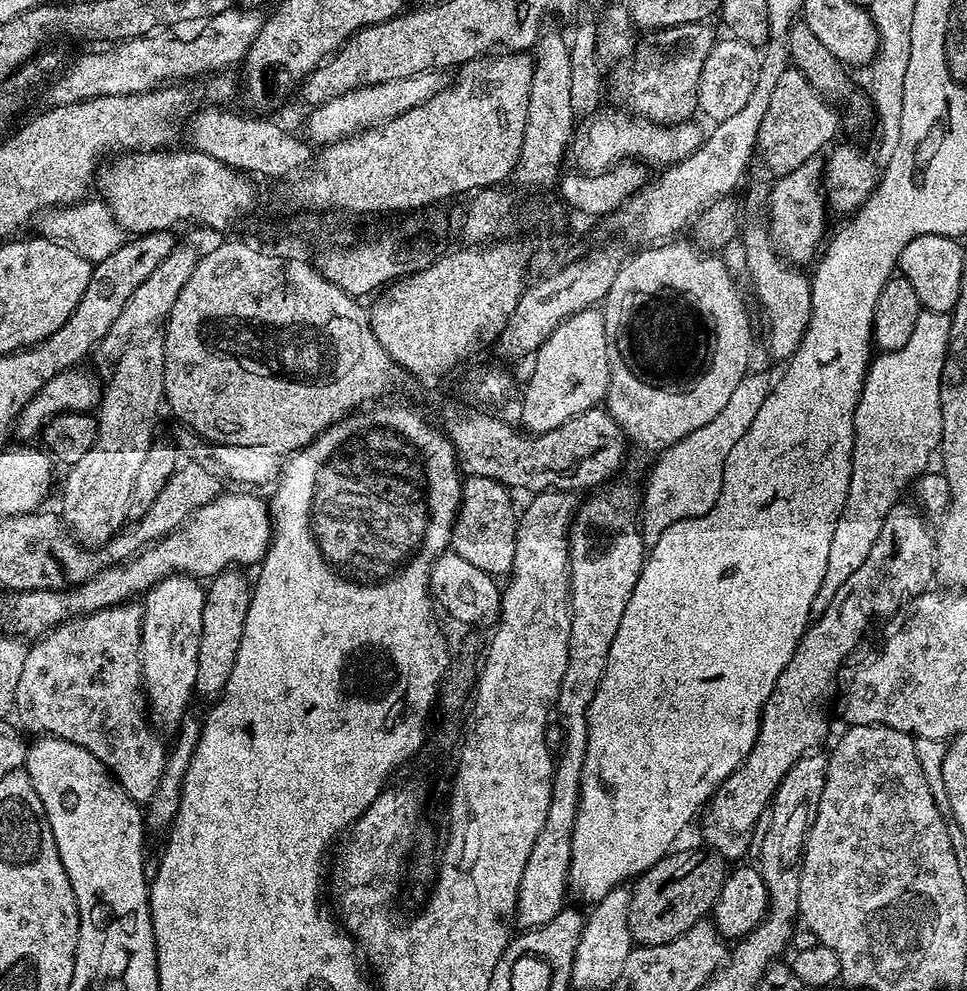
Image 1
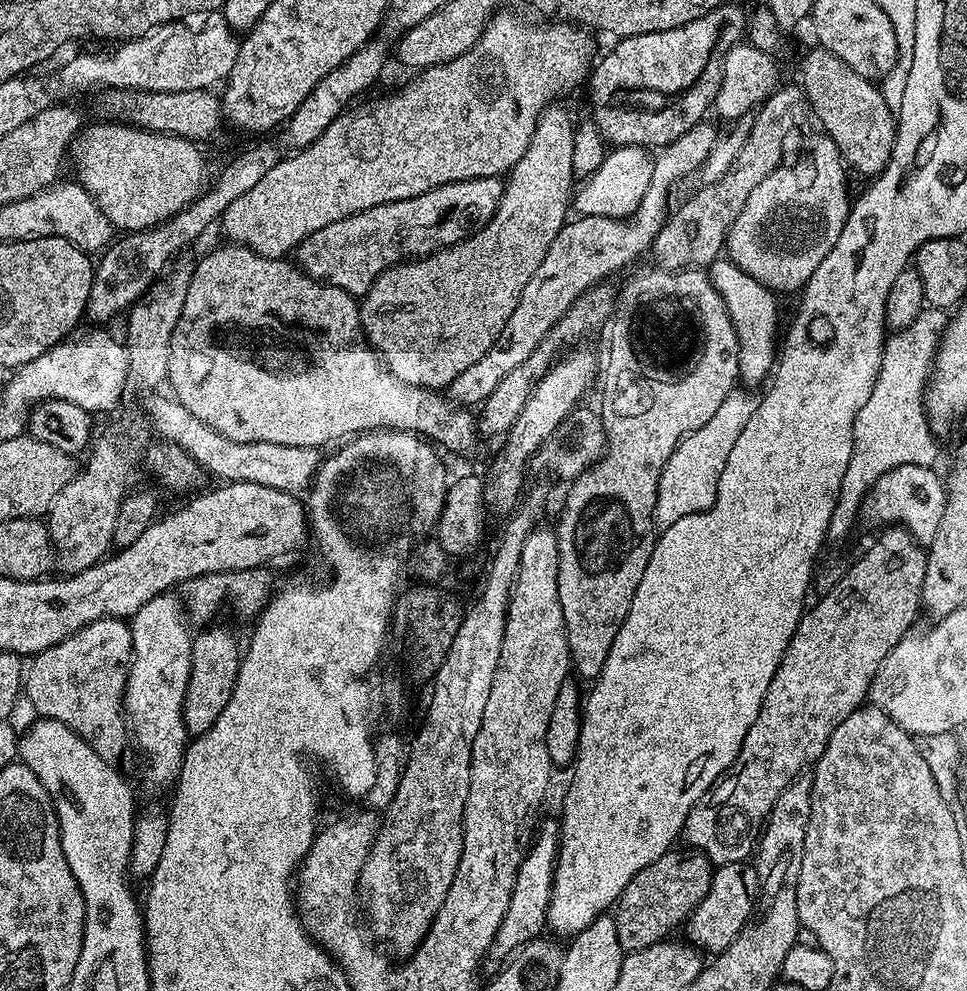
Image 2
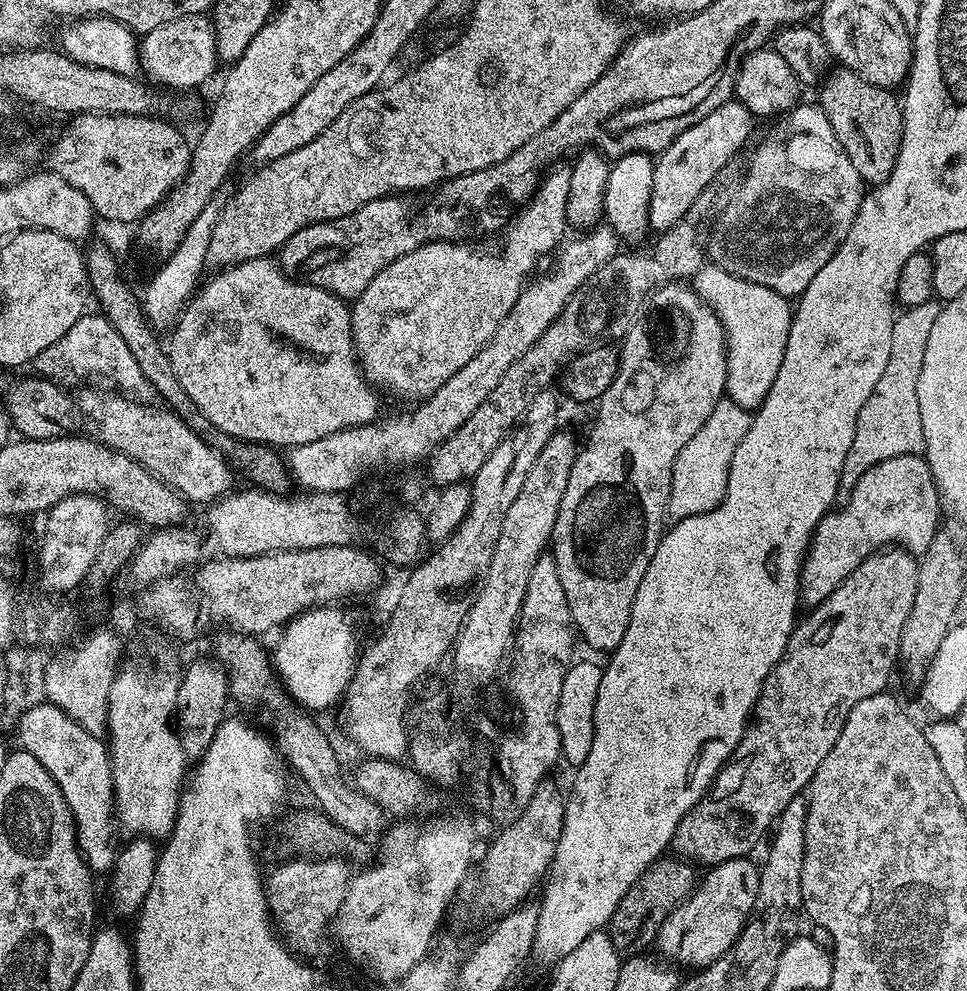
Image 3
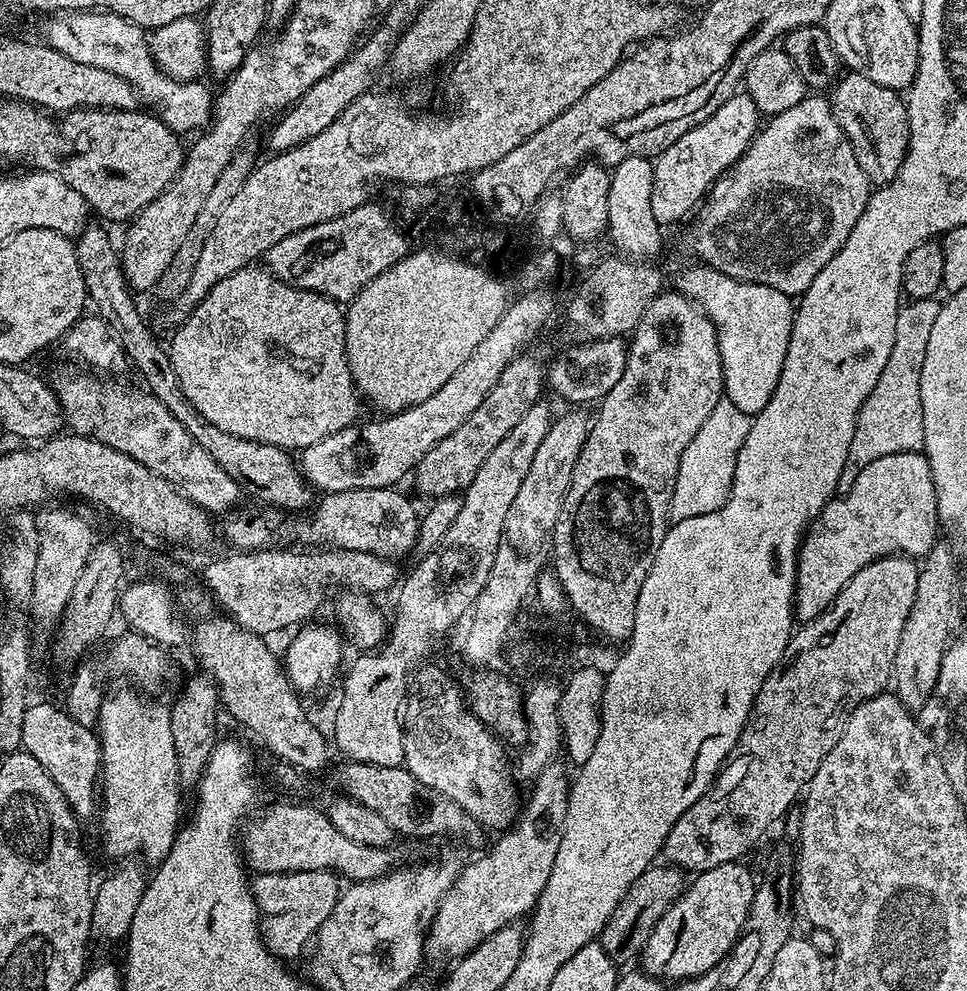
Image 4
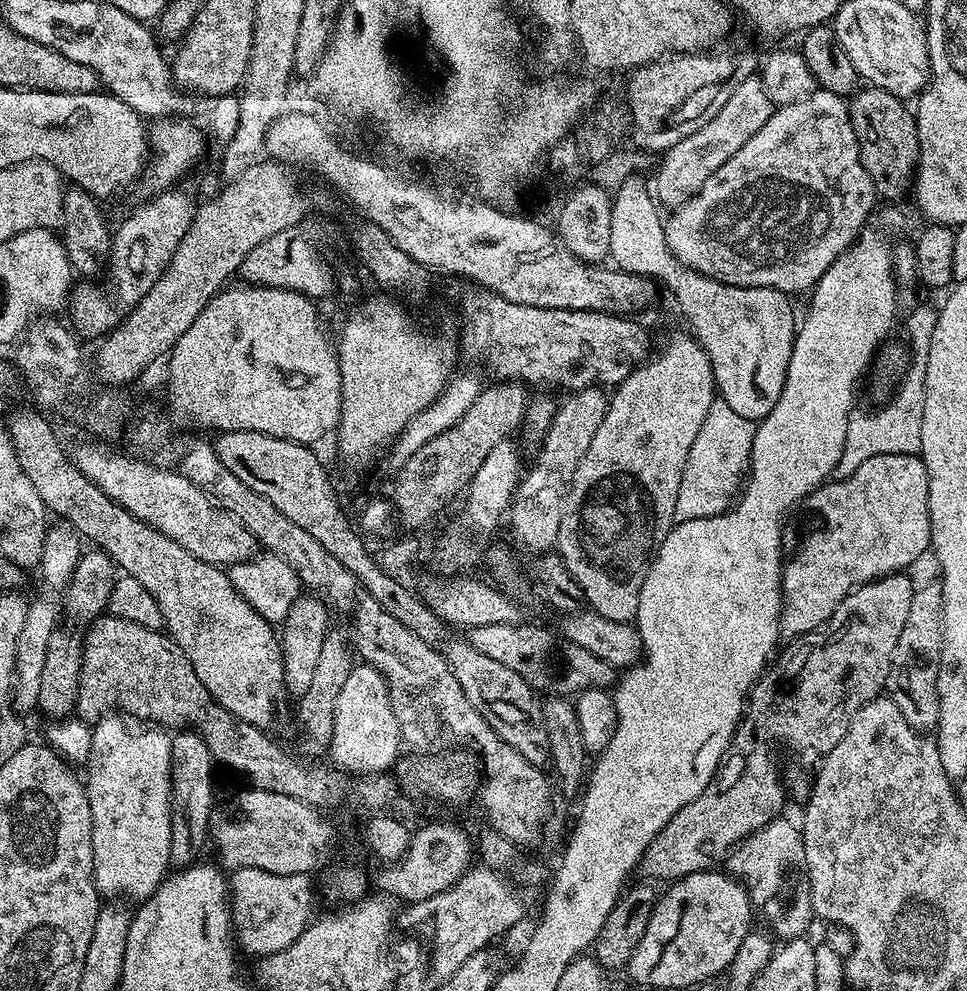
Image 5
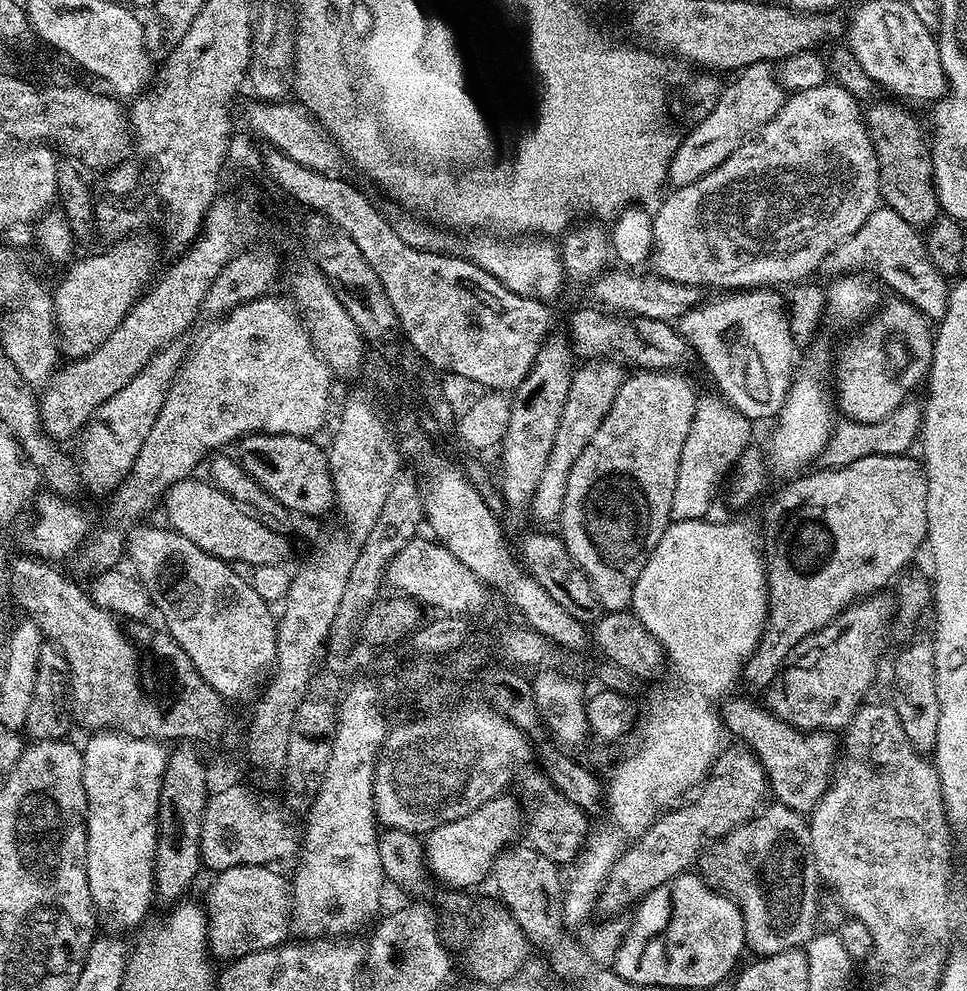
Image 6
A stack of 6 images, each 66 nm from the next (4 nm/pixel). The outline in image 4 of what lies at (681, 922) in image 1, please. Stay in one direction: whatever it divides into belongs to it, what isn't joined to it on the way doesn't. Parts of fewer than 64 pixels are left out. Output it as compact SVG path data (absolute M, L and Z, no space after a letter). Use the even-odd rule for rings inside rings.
M667 862L653 863L651 868L647 868L638 878L634 878L622 902L614 906L614 914L610 914L598 937L602 950L606 950L606 954L618 966L628 966L624 964L635 961L644 951L654 926L658 926L658 918L662 918L662 914L670 910L672 903L684 893L685 887L686 876L681 869Z

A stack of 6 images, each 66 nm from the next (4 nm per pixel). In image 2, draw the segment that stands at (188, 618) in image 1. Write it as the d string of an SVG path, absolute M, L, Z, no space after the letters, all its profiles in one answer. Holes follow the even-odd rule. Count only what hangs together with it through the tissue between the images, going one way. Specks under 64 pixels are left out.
M165 594L163 596L155 596L150 598L150 602L146 602L142 606L142 610L138 610L130 618L130 627L132 629L132 665L128 667L128 681L126 682L126 690L124 691L124 714L127 723L130 725L130 736L142 751L148 755L148 765L144 768L144 780L148 784L153 784L156 788L164 788L175 785L180 779L180 771L182 770L182 762L184 761L184 750L189 743L190 737L184 728L184 699L186 698L186 686L190 682L190 654L192 653L192 637L193 629L190 627L189 621L186 619L185 606L181 597L176 594Z

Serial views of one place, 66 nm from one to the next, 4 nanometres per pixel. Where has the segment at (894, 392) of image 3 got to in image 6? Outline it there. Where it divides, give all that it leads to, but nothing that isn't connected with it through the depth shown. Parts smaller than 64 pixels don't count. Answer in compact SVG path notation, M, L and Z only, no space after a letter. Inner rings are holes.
M909 398L905 400L902 406L898 406L898 410L894 410L890 414L886 414L886 418L882 418L878 422L870 422L863 424L857 420L844 420L837 423L833 427L830 438L826 442L826 446L821 449L818 460L822 462L824 468L845 468L850 466L850 462L858 462L858 458L870 458L871 456L903 456L913 451L914 445L917 443L920 435L920 425L922 423L922 408L919 403L915 404L915 399Z

